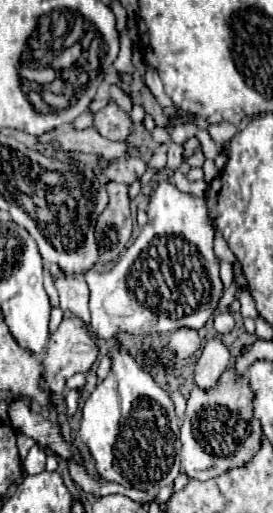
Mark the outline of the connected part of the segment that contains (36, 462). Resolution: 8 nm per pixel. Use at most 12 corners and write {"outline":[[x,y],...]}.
{"outline":[[34,445],[24,461],[26,473],[44,471],[46,453]]}

